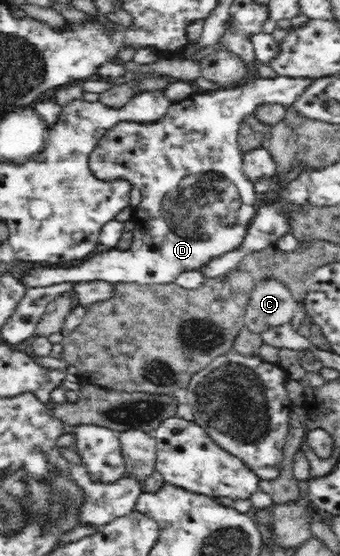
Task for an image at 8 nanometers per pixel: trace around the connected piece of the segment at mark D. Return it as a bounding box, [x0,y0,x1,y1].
[21,76,311,288]

